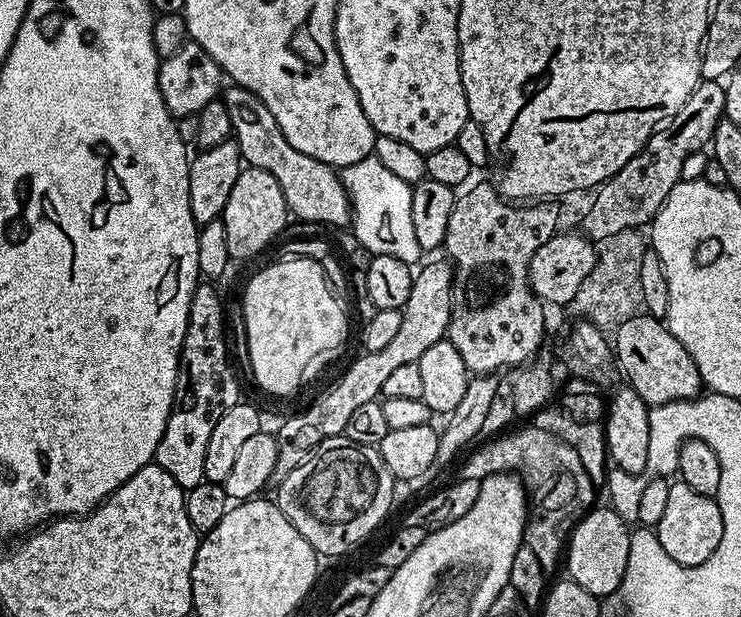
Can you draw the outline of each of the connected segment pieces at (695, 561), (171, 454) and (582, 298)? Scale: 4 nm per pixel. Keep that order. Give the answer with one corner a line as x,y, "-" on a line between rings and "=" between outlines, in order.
682,482
670,483
670,495
666,498
666,511
662,518
654,525
654,531
675,562
682,566
694,567
706,562
710,554
717,550
723,538
722,510
717,501
706,494
698,494
698,490
690,490
=
197,283
192,295
184,345
180,351
180,372
176,376
176,396
172,399
170,418
154,457
154,463
166,470
166,474
170,474
170,478
185,490
205,483
206,446
210,446
210,434
214,434
218,418
242,400
240,384
228,361
224,304
212,288
215,287
211,283
=
636,230
614,234
614,238
599,245
594,270
586,274
574,301
574,308
584,315
581,317
587,323
597,324
601,330
615,330
622,322
630,322
630,318
644,312
640,263
646,251
646,240
640,235

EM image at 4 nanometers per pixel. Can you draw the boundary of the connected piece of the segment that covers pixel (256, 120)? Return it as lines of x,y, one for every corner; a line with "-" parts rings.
228,86
223,89
222,99
226,110
230,112
232,136
240,151
241,161
247,167
266,170
266,174
274,177
274,182
282,186
282,198
286,198
286,206
293,217
300,220
317,220
320,224
333,224
340,228
352,219
352,201
348,198
337,169
310,158
310,154
302,154
302,150
294,150
290,142
286,142
286,134
278,130
278,122
274,122
274,114
266,110
266,102
262,102
250,90

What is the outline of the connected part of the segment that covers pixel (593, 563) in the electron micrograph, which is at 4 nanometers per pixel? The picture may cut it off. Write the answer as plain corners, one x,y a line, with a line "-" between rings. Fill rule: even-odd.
611,506
593,507
584,519
576,523
566,549
567,575
582,590
590,590
598,598
619,593
620,583
626,574
628,561
632,558
632,532
621,513

